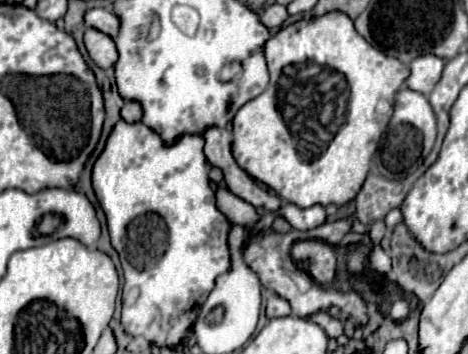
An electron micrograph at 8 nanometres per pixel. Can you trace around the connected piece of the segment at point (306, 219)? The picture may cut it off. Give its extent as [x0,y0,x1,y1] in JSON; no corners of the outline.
[277,203,327,231]

